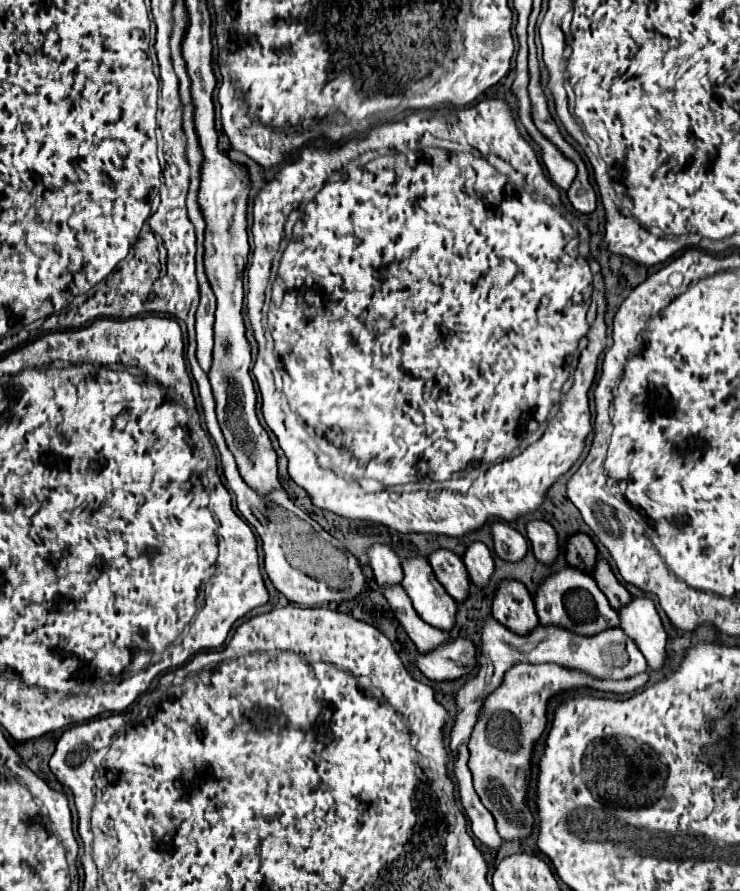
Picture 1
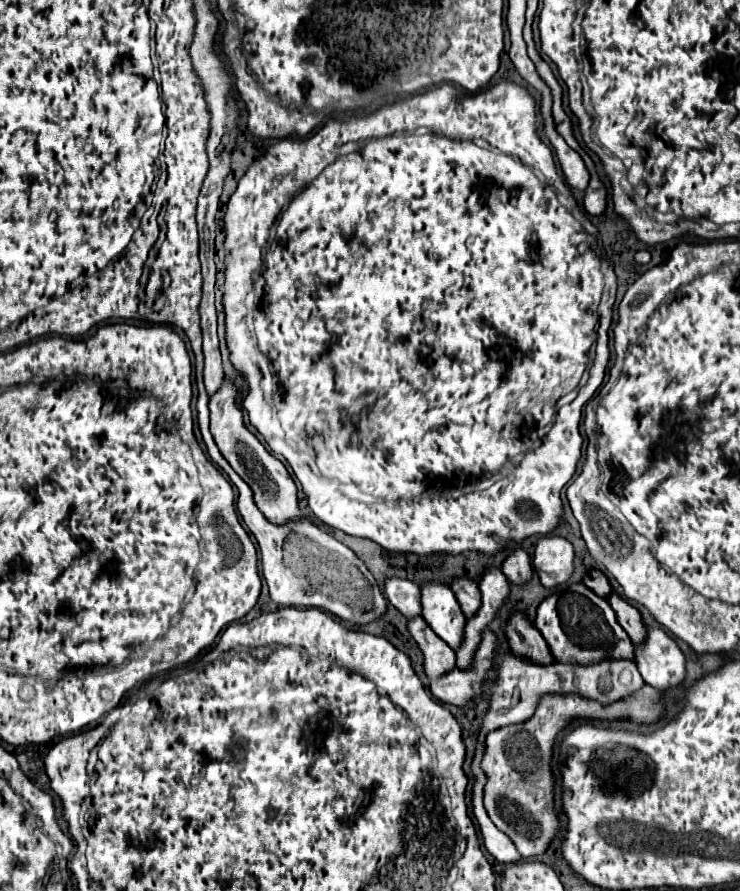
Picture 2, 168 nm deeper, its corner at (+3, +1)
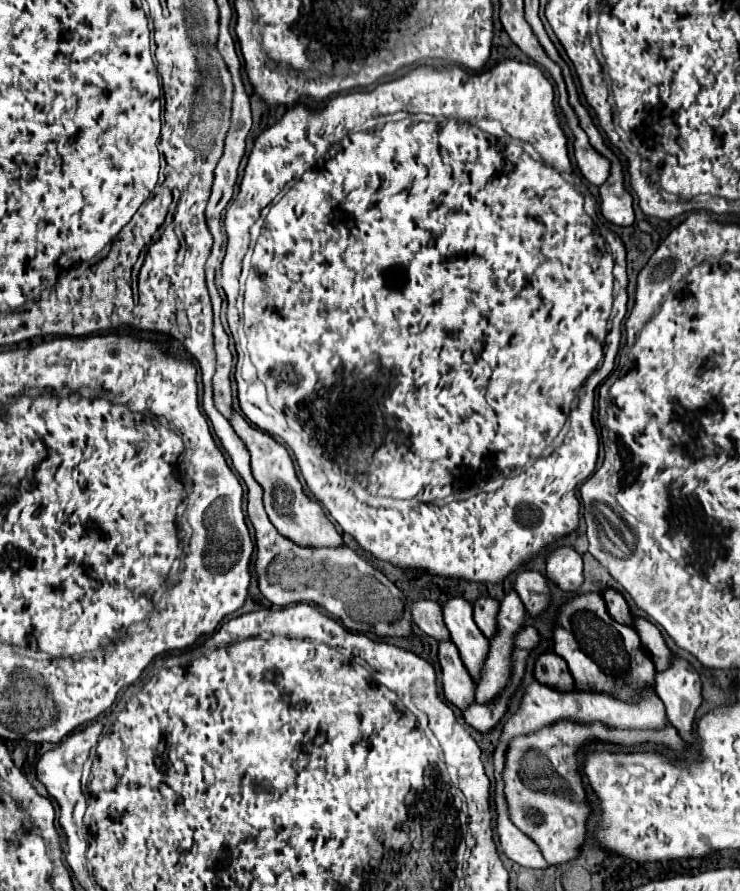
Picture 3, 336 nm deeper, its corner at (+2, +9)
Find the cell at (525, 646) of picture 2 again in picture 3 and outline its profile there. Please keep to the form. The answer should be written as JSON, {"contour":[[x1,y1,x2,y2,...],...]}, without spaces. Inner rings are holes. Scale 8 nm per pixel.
{"contour":[[543,652,541,656,537,656,533,674,547,686,573,686,573,676,569,674,565,660,559,658,555,652]]}

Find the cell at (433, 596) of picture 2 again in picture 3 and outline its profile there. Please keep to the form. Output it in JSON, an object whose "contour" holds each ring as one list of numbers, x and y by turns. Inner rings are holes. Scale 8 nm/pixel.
{"contour":[[449,598,441,604,441,608,443,622,461,654,465,668,469,674,477,674,477,666,481,666,481,658,487,650,487,638,481,634,481,630,477,630,477,624,473,622,471,602,465,598]]}

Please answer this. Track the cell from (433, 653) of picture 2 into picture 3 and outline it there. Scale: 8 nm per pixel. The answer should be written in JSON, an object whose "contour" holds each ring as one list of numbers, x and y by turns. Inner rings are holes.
{"contour":[[439,640,439,664,441,664,441,684,445,698,457,708,465,706,465,702,473,700,473,680,465,670,457,648,451,640]]}

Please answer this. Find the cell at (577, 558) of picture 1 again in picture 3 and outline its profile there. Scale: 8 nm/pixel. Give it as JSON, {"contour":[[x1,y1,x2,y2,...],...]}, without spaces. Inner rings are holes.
{"contour":[[607,588,607,590,603,592,603,598,605,598,605,602,607,602,609,614,611,614,617,622,627,624,627,626,633,624,633,622,631,622,631,612,629,612,629,608,627,608,627,602,625,602,625,598,623,598,617,590]]}

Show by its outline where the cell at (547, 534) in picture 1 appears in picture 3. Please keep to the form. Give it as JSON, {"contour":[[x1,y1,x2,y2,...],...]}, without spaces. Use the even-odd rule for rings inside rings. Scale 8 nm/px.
{"contour":[[557,546,547,552,547,578,561,590,579,590,583,584,583,560,573,546]]}

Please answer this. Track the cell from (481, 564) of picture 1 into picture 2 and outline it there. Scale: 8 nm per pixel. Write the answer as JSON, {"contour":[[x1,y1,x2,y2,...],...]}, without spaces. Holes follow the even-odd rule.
{"contour":[[492,568,482,574,480,592,482,592,482,606,480,606,478,614,468,620,466,630,464,630,464,642,456,650,456,656,458,656,456,666,460,666,462,670,468,670,468,666,474,664,476,646,480,646,480,634,496,618,498,610,508,600,510,582,506,580,506,576,500,570]]}

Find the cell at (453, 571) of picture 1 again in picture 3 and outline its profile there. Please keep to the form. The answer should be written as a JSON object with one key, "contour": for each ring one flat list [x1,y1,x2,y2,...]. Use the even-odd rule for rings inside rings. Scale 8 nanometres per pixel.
{"contour":[[477,598,473,602,473,618,475,624,479,626,479,630,489,638,489,634,493,634,493,614,497,614,497,600,493,598]]}

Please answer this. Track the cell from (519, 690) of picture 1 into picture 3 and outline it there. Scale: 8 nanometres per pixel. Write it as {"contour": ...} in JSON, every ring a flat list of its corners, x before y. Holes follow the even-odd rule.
{"contour":[[557,720,539,728,537,732,515,736,505,752,503,768,503,790,509,806,509,818,539,846,543,858,549,864,561,864,577,858,579,846,585,840,585,820,589,816,589,806,585,800,581,776,577,772,575,752,581,744,591,740,617,744,659,742,675,750,681,748,681,738,671,722,667,722,663,730,615,730,603,722]]}

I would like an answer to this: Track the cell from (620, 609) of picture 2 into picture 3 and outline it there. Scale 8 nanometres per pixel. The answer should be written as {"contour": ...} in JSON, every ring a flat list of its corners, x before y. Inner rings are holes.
{"contour":[[633,616,633,628,639,634,643,650,649,654,655,668,665,670,665,666,669,666,669,658,673,658,673,654,669,652,659,628,655,624,651,624,649,620,639,618,639,616]]}

